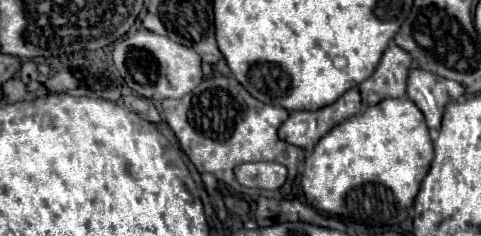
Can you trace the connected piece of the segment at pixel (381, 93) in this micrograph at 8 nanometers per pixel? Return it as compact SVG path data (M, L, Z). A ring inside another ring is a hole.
M392 42L386 48L374 74L360 84L362 102L366 106L374 106L386 98L404 98L410 66L412 66L412 56L408 56L404 48Z

